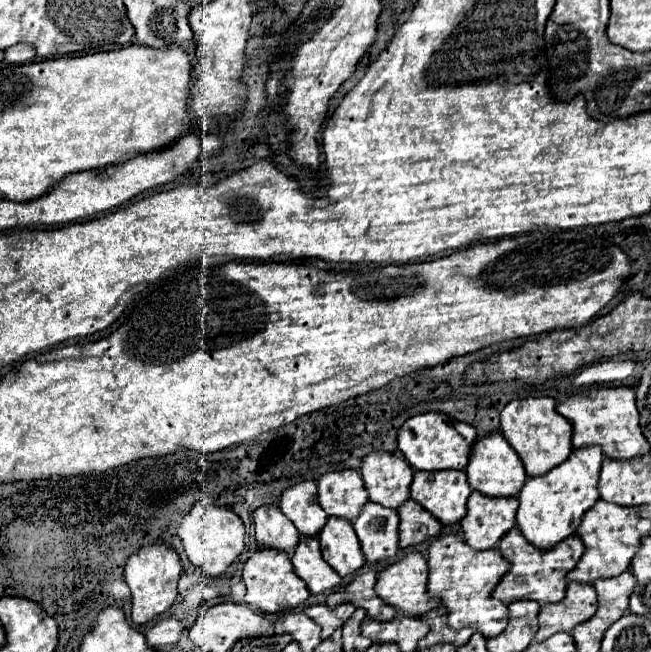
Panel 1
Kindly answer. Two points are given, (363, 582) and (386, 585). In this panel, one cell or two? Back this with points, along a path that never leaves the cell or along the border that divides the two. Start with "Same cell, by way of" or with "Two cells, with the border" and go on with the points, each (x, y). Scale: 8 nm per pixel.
Two cells, with the border (377, 575), (377, 581), (375, 586), (377, 596), (381, 599), (381, 602), (386, 602), (389, 606), (392, 606), (395, 610), (397, 610), (398, 613)

